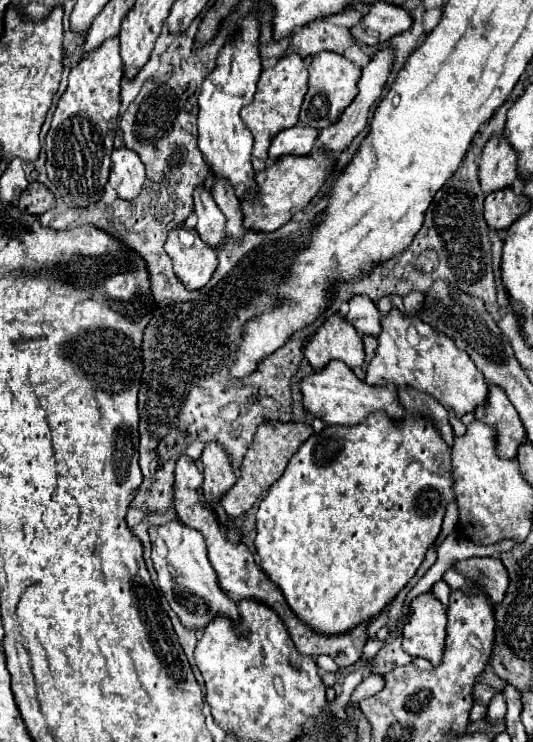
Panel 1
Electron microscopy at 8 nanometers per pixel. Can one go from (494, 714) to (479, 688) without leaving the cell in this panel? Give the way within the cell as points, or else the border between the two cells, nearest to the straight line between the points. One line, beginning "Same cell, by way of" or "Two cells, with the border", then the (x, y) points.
Two cells, with the border (487, 705), (490, 703), (490, 700), (492, 700), (492, 698), (497, 694), (497, 691)

